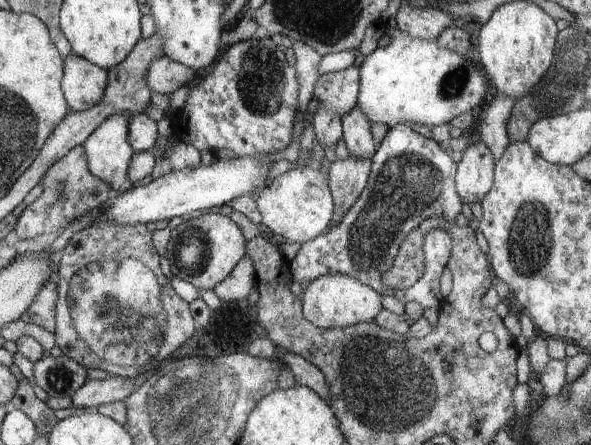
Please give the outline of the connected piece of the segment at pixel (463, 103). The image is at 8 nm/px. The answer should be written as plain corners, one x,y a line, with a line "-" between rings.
396,28
392,32
392,42
366,56
361,64
361,92
357,107
365,112
371,123
384,123
389,128
407,122
422,124
429,128
450,123
459,115
479,106
486,98
484,94
493,86
477,59
473,61
457,51
443,47
438,39
412,37

